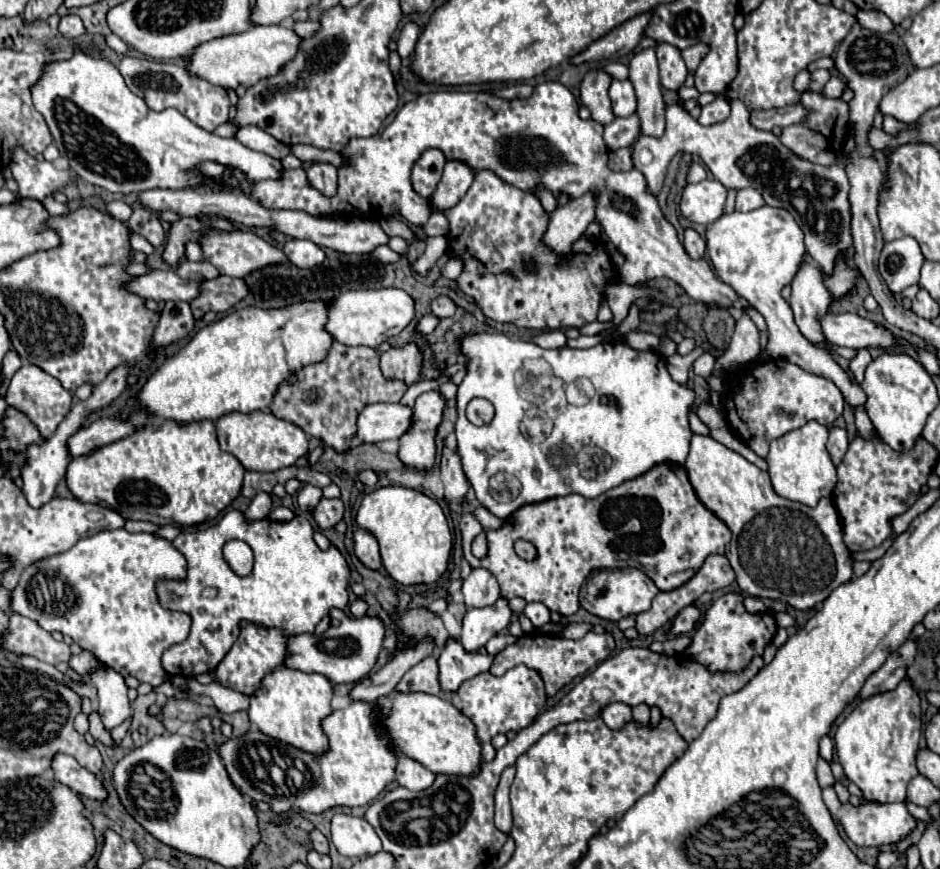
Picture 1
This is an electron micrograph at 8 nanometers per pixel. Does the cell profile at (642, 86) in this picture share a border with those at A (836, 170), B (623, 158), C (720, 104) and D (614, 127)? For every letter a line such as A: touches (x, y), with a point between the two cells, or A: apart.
A: touches (664, 129)
B: apart
C: apart
D: touches (639, 122)

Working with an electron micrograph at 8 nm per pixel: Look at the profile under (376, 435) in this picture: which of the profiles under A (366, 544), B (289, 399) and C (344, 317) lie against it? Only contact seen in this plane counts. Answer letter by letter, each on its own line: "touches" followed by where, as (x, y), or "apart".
A: apart
B: touches (364, 408)
C: apart

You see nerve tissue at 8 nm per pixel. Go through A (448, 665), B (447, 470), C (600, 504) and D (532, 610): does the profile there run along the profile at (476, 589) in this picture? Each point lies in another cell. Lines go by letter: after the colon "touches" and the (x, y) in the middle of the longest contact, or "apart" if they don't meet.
A: apart
B: apart
C: touches (492, 574)
D: apart

